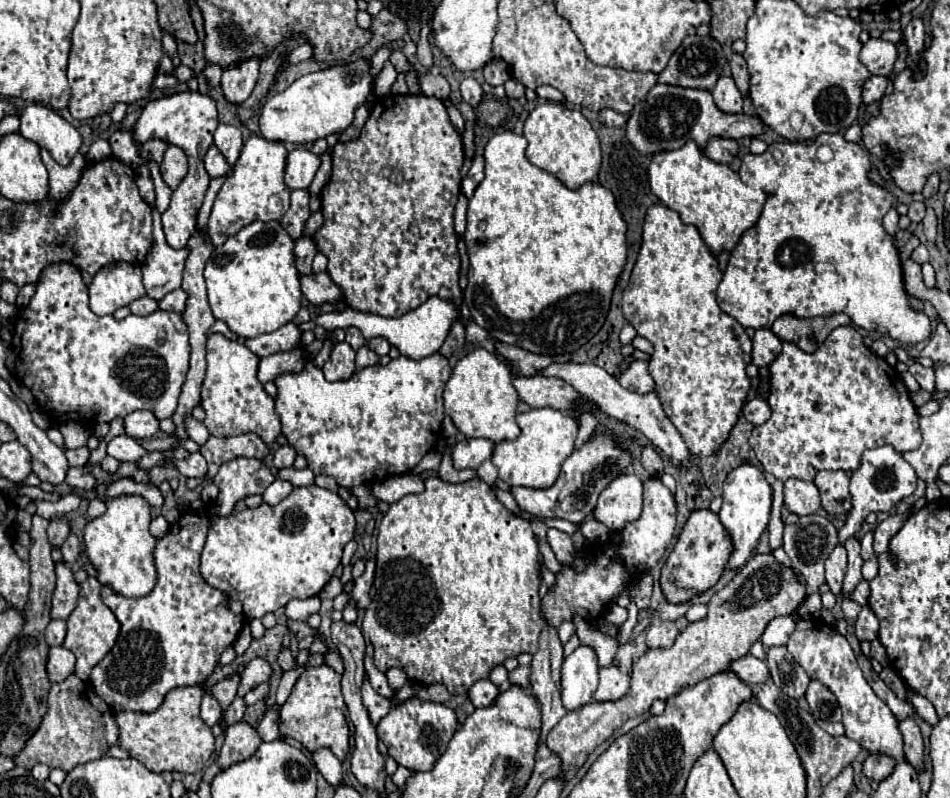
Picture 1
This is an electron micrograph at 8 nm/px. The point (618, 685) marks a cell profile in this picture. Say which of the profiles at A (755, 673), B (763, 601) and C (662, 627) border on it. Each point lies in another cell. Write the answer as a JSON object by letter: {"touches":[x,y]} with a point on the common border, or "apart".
{"A":"apart","B":{"touches":[618,698]},"C":"apart"}

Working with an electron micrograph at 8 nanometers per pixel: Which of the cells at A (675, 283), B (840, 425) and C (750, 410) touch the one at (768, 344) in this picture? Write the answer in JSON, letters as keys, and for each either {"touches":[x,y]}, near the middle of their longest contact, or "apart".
{"A":{"touches":[751,349]},"B":{"touches":[777,355]},"C":"apart"}

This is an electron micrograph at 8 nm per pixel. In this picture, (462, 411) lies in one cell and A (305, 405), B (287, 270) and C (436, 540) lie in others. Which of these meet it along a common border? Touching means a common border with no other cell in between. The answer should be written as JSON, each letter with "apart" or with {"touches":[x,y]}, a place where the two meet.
{"A":{"touches":[443,391]},"B":"apart","C":"apart"}

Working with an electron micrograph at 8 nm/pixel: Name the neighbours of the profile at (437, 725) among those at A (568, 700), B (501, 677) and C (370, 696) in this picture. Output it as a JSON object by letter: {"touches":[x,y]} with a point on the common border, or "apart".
{"A":"apart","B":"apart","C":{"touches":[385,715]}}

